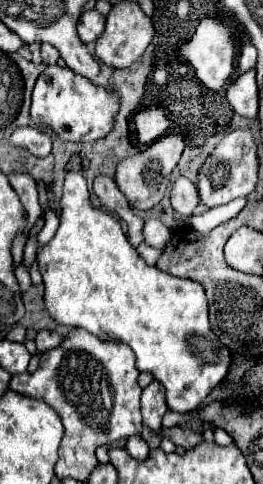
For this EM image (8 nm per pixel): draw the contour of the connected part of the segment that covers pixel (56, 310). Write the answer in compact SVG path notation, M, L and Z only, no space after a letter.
M69 173L65 179L61 199L61 225L41 253L39 269L45 283L45 305L51 317L69 327L81 327L105 341L125 341L135 353L139 371L149 371L167 391L167 407L177 413L197 409L205 397L217 389L233 367L229 347L219 345L217 335L209 323L209 307L205 291L197 281L177 279L157 267L145 265L143 257L129 243L127 235L115 217L105 211L93 209L89 203L89 191L81 173Z

